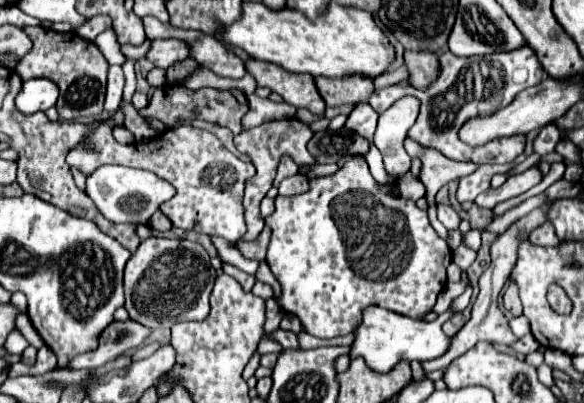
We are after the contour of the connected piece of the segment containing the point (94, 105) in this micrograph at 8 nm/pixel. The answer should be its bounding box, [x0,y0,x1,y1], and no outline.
[16,27,108,121]

